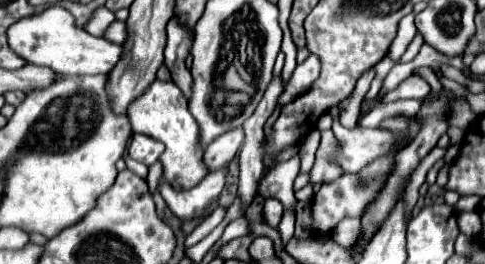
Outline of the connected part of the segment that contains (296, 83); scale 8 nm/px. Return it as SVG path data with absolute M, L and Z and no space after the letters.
M309 55L309 59L305 61L305 63L301 63L301 65L297 65L295 67L295 71L293 71L293 75L291 75L291 81L287 83L287 87L285 87L285 91L283 91L283 95L279 97L279 103L281 105L285 105L285 103L291 103L291 99L295 99L297 95L301 95L303 91L307 91L311 85L313 85L313 81L317 79L317 75L319 75L319 65L321 61L315 57L315 55Z

